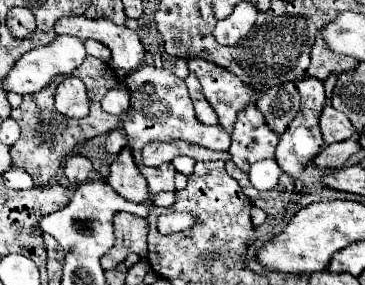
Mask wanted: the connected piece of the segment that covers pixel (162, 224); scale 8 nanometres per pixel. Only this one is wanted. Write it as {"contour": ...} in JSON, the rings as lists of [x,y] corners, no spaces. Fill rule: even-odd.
{"contour":[[[162,213],[158,217],[158,231],[162,235],[172,235],[172,233],[192,227],[194,223],[196,219],[190,213]]]}

